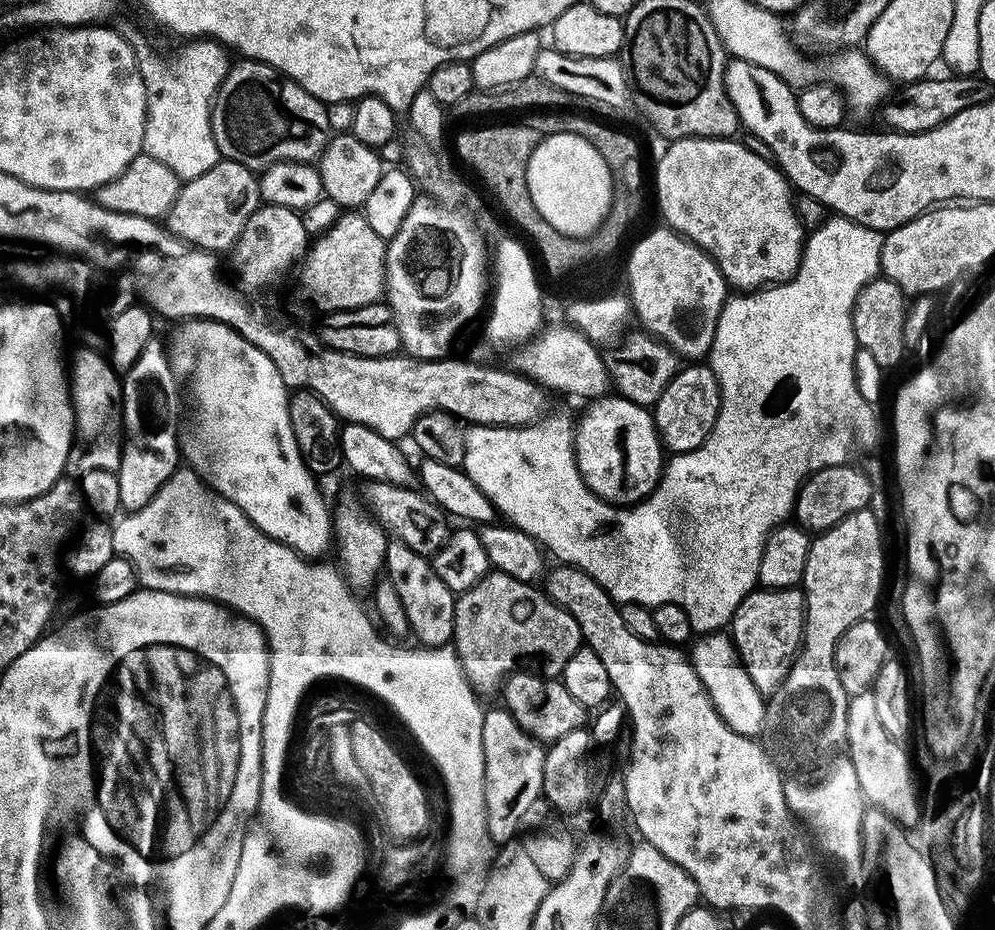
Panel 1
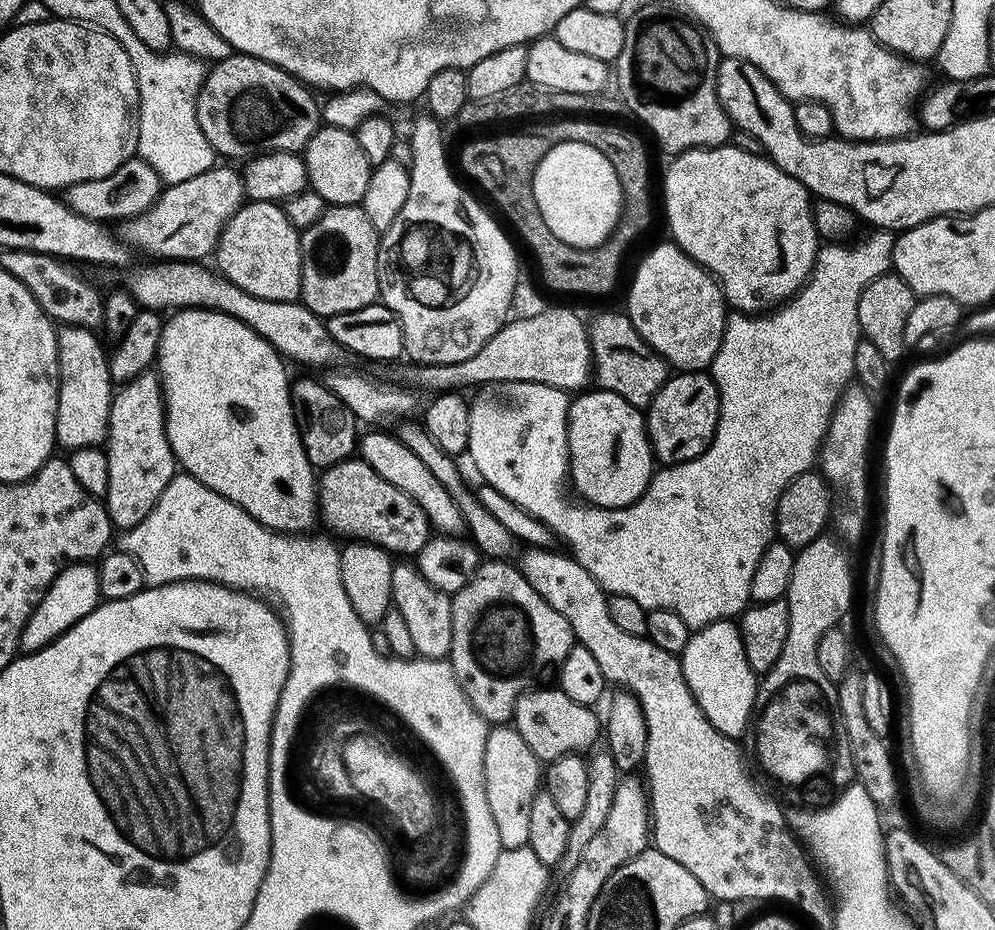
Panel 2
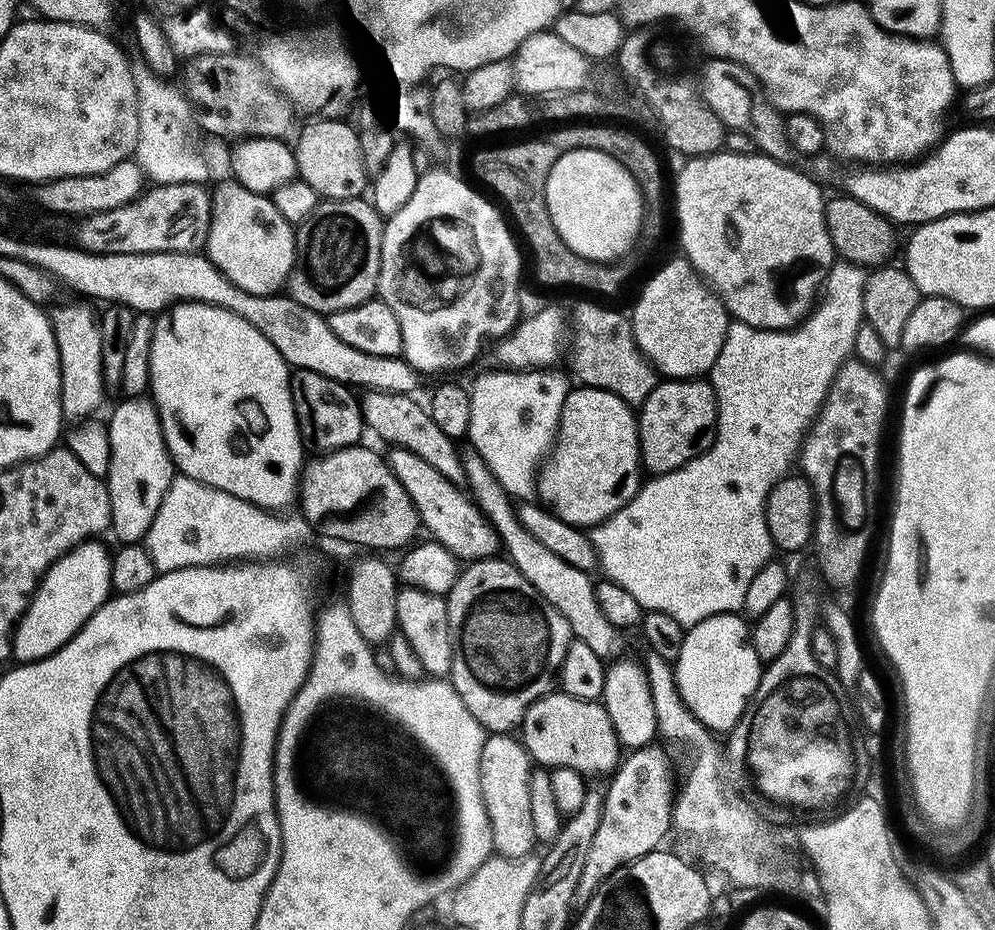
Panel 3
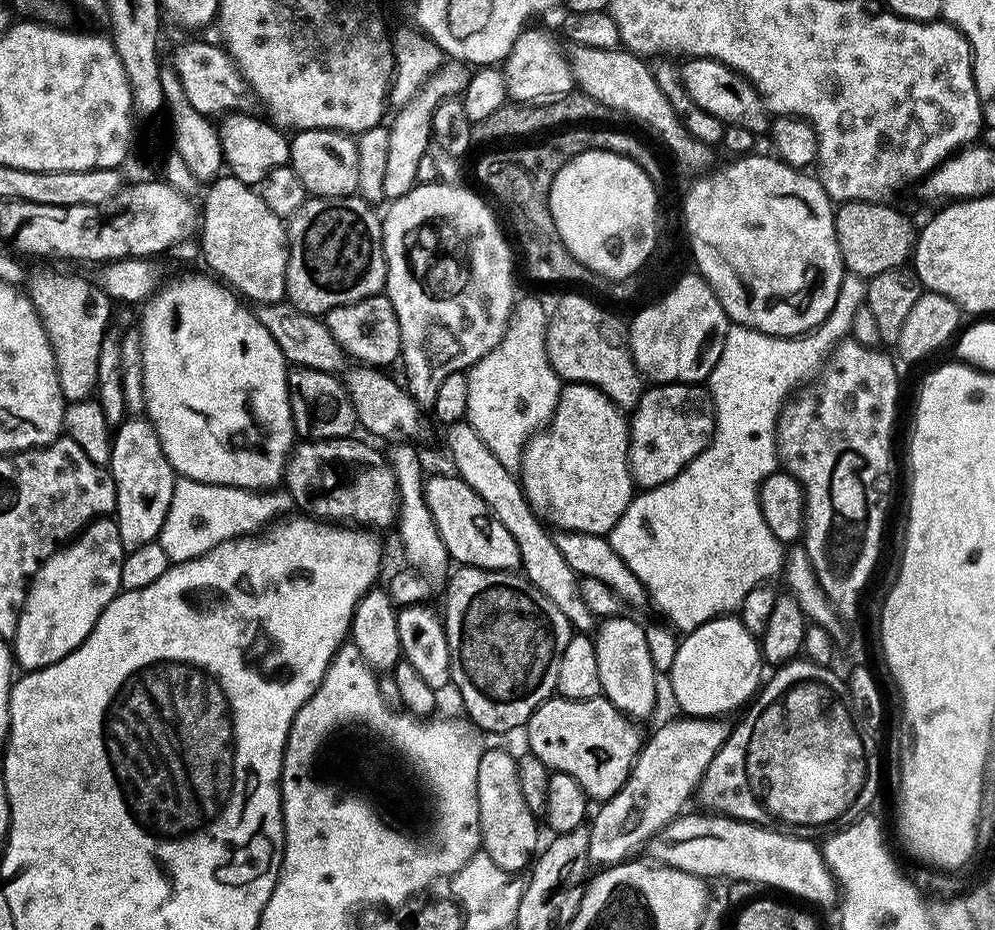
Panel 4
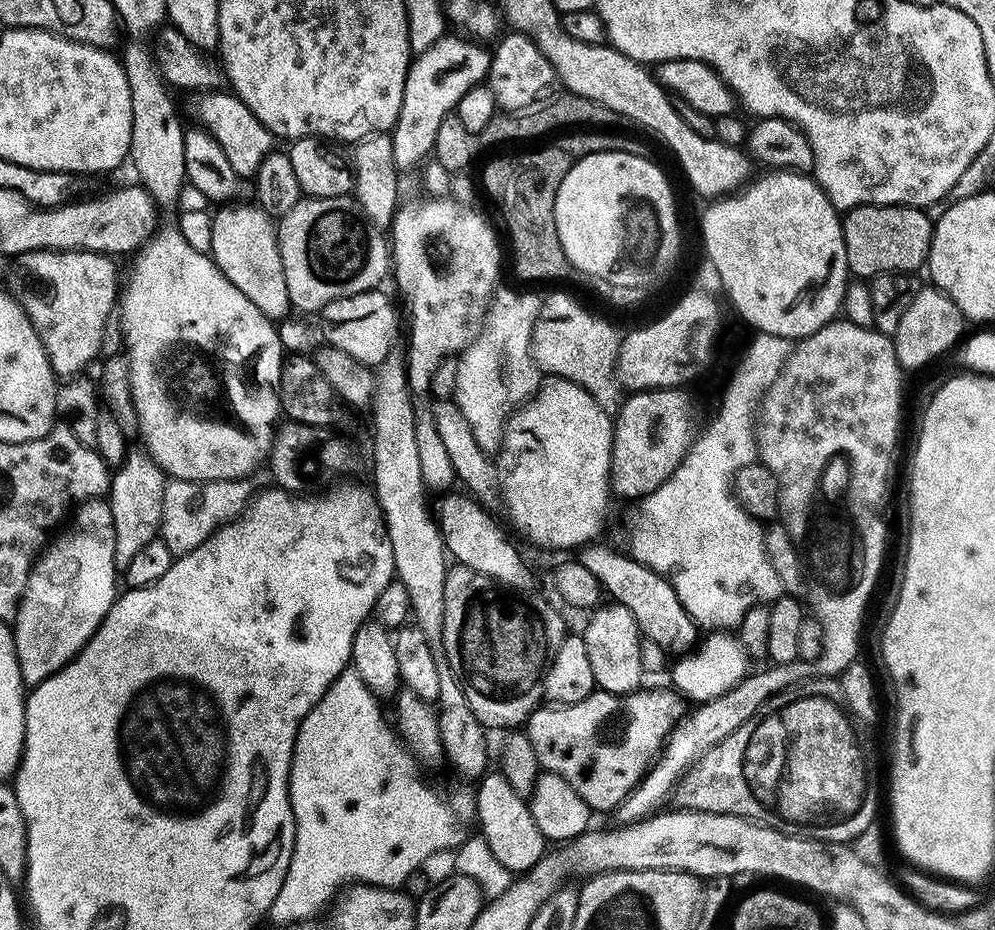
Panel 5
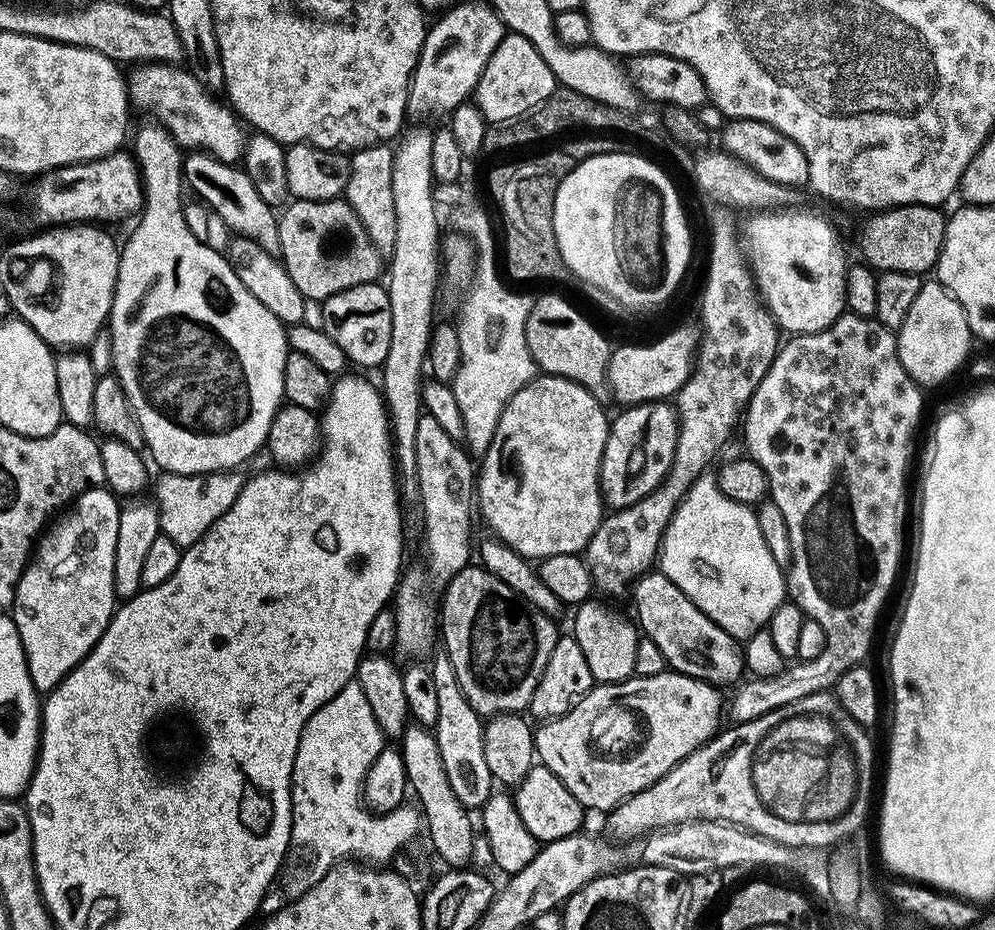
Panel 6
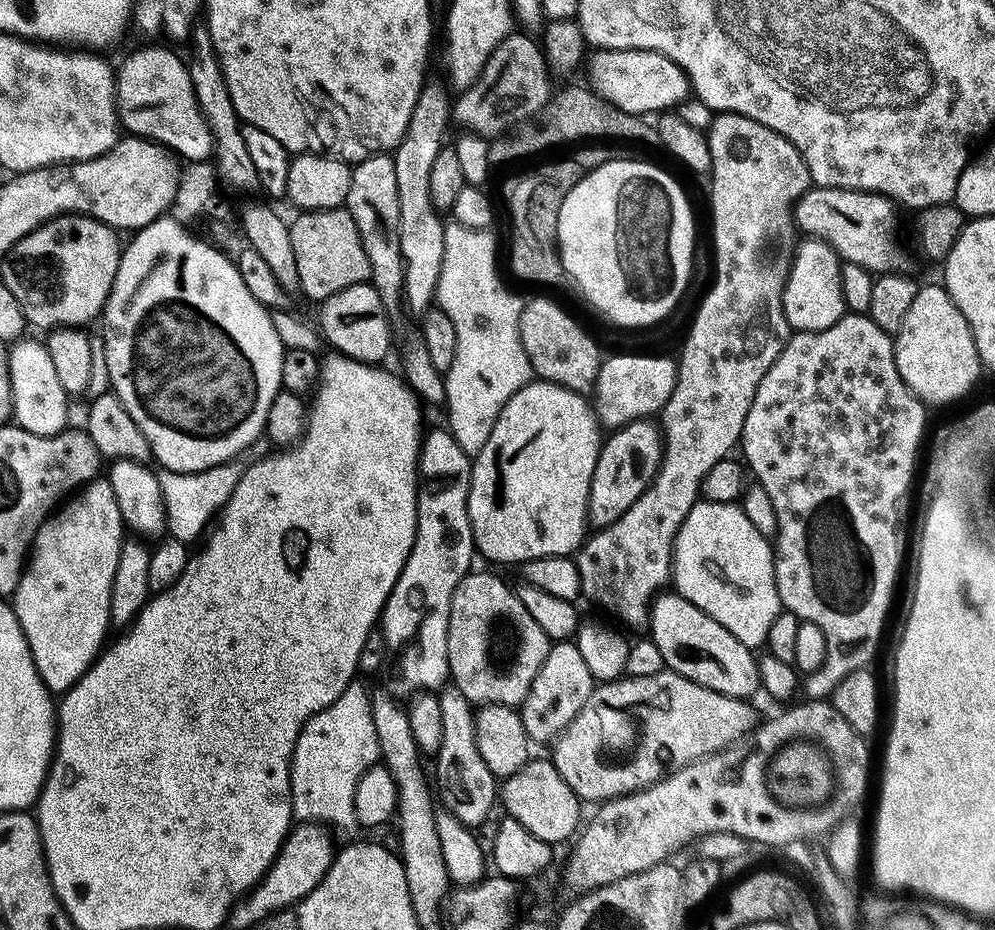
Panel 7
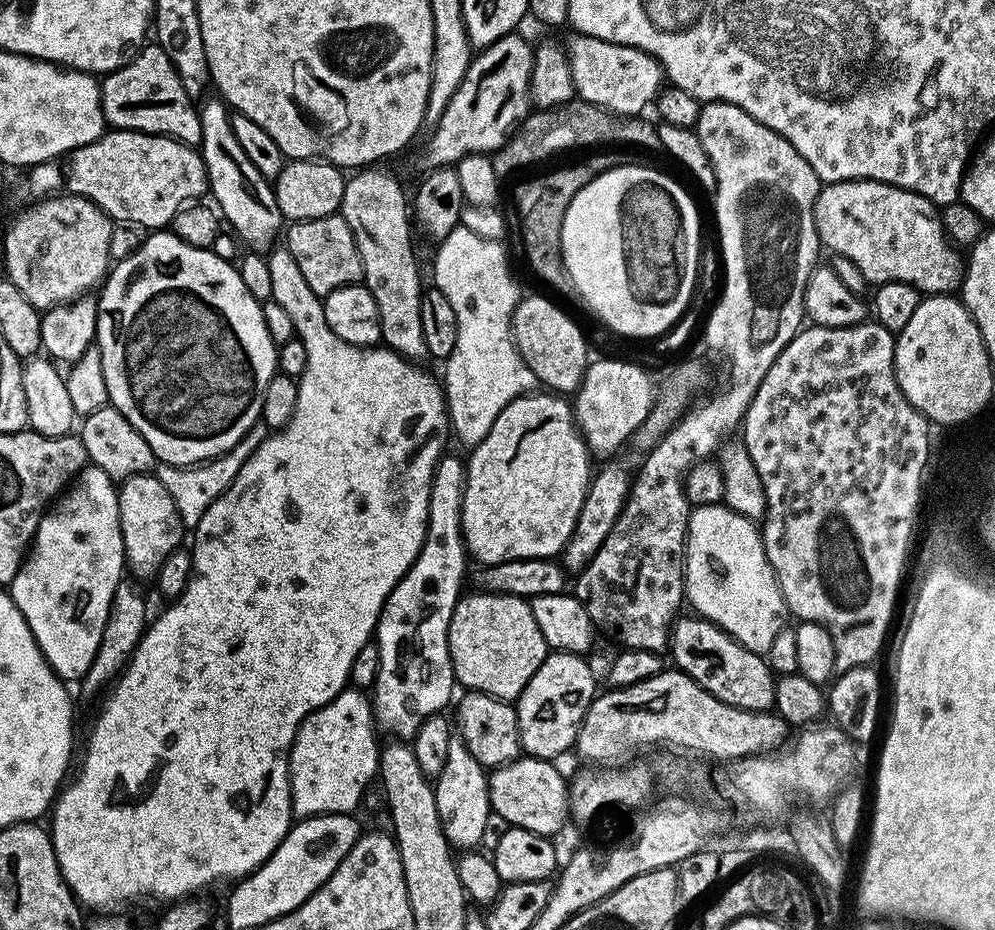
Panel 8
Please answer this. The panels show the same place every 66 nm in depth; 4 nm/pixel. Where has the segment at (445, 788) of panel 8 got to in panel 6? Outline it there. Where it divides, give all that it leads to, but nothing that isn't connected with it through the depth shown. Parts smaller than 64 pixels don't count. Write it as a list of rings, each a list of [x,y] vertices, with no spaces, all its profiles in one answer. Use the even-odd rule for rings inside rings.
[[[437,651],[431,660],[434,690],[438,694],[438,718],[434,721],[434,735],[438,742],[438,754],[442,754],[446,778],[450,778],[450,790],[454,790],[454,798],[458,798],[464,808],[483,809],[494,791],[490,766],[486,766],[485,721],[474,710],[474,706],[466,702],[466,694],[462,694],[462,686],[458,686],[458,674],[454,674],[454,666],[448,653]]]

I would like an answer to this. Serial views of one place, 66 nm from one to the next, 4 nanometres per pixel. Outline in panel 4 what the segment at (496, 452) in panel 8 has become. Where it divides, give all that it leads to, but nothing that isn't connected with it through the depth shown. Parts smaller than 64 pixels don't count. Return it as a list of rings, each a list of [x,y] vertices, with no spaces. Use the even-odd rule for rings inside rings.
[[[565,383],[560,390],[560,397],[556,403],[556,412],[553,413],[552,419],[548,421],[546,427],[537,432],[531,440],[524,446],[524,452],[520,456],[520,467],[518,469],[518,481],[524,491],[524,499],[528,501],[529,507],[537,517],[549,520],[561,532],[585,532],[595,536],[604,536],[611,532],[613,526],[622,518],[624,511],[628,509],[628,503],[632,501],[634,495],[634,485],[632,475],[628,469],[628,426],[629,421],[625,413],[617,408],[614,402],[606,394],[602,394],[598,389],[593,388],[590,384],[573,384]]]

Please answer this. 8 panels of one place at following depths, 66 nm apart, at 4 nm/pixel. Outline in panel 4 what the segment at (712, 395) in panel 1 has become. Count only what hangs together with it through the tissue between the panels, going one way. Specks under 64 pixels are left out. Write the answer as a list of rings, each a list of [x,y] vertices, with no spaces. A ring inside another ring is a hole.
[[[656,384],[655,386],[645,387],[638,406],[633,408],[630,413],[628,426],[628,469],[632,475],[633,485],[640,490],[651,490],[670,482],[691,460],[698,458],[698,454],[702,454],[702,450],[706,450],[710,446],[714,433],[716,433],[716,408],[712,404],[712,393],[708,391],[707,387],[700,384]]]

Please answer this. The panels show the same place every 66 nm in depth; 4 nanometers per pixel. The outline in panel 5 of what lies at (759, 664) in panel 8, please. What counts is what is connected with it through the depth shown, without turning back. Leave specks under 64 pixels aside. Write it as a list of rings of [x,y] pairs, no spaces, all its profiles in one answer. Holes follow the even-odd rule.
[[[592,542],[579,553],[578,559],[582,566],[586,566],[586,570],[590,570],[590,574],[598,578],[601,589],[607,595],[609,592],[612,595],[609,597],[615,603],[629,608],[644,636],[654,638],[654,642],[658,642],[658,646],[662,646],[662,650],[673,657],[679,658],[691,653],[698,640],[698,625],[692,621],[682,602],[678,602],[671,584],[653,568],[648,568],[633,560],[631,555],[621,552],[611,552],[610,549],[603,548],[600,542]]]

